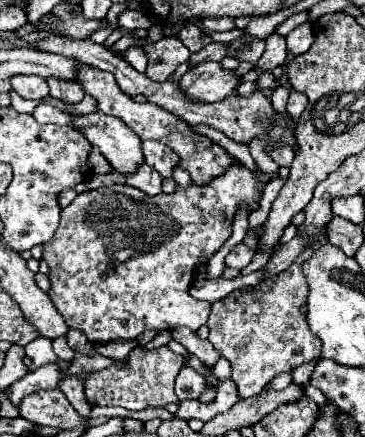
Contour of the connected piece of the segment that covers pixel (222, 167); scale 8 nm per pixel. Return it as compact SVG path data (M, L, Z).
M81 66L79 68L79 78L77 82L81 84L81 88L91 94L93 98L97 98L97 108L103 114L111 114L115 118L119 118L121 122L125 122L141 140L159 140L163 144L167 144L179 158L181 158L181 168L187 170L193 178L193 184L207 184L207 180L213 180L215 176L221 176L231 164L233 164L233 156L219 144L211 142L207 136L195 132L185 120L181 120L179 116L159 108L157 104L137 104L133 102L133 98L129 94L125 94L115 76L111 76L109 72L91 68L91 66Z

